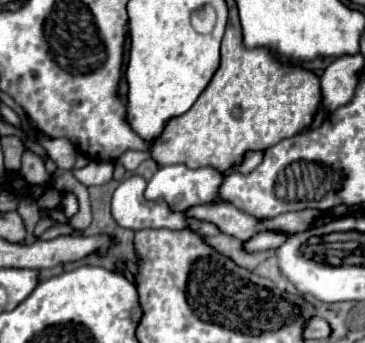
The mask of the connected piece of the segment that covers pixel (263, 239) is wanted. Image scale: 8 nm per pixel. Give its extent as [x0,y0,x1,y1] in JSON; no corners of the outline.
[243,231,289,253]

